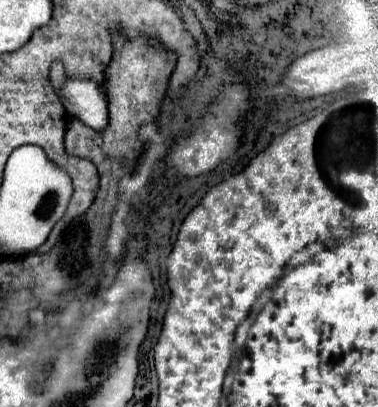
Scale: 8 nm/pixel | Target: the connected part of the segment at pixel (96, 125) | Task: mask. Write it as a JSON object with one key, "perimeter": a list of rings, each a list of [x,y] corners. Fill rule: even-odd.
{"perimeter":[[[66,77],[60,91],[66,111],[92,129],[104,129],[108,125],[106,95],[94,79]]]}

